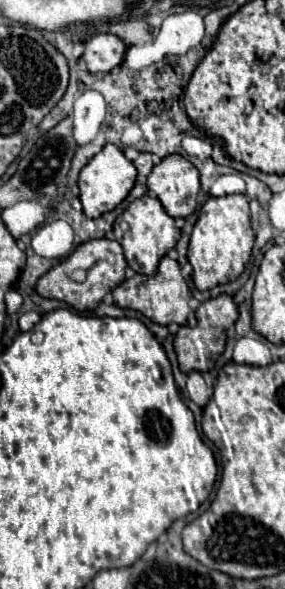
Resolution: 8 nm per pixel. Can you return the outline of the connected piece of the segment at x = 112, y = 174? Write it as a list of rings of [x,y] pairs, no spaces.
[[[106,144],[82,170],[78,176],[78,188],[80,188],[80,200],[82,200],[82,208],[84,214],[88,218],[98,218],[104,212],[114,210],[132,190],[136,180],[136,168],[134,164],[124,156],[124,152],[120,148],[116,148],[114,144]]]

